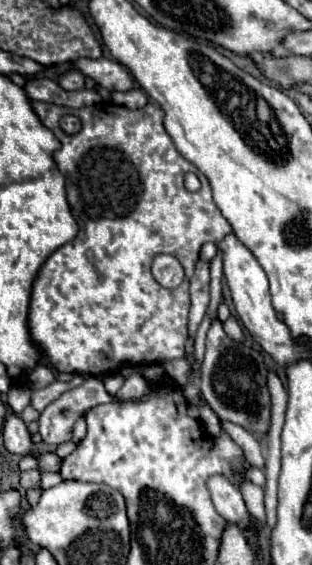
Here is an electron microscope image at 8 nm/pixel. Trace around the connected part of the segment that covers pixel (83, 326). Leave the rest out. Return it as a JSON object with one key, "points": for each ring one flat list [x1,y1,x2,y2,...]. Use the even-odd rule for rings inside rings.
{"points":[[32,103,40,121,54,131,62,147,54,153,54,161,66,177,66,193,74,219,80,231,74,241,56,249,40,267,30,297,28,329,32,343,40,349,52,369,70,375,108,377,118,375,122,367,164,363,184,357,186,321,190,311,190,277,198,261,202,243,218,243,232,231,230,223,222,217,212,201,208,179,186,161,174,147,170,135,162,125,164,111,148,103,142,109,126,109,114,103,96,103,82,109,66,109,66,115,78,115,82,119,82,131,78,135,66,135,58,129,58,123,50,123,48,111,54,109,48,103],[192,171,200,179,202,187,196,193,184,189,184,175],[156,255,174,255,184,267,184,283,176,289,164,289,150,273,150,263]]}

